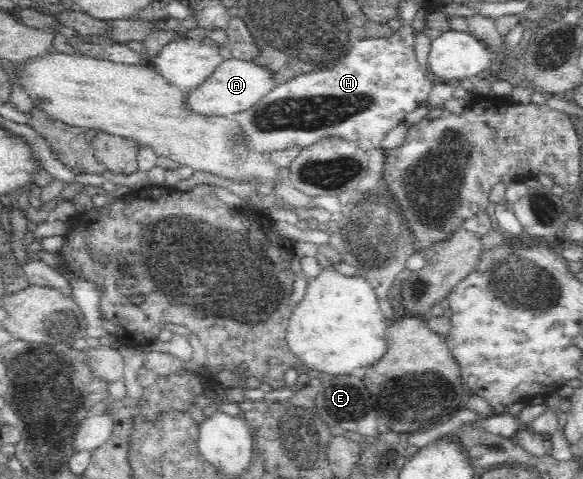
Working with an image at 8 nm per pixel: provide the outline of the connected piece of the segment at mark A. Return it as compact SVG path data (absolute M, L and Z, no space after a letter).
M233 57L223 60L204 82L185 90L182 105L194 114L231 119L235 113L248 110L254 102L258 102L258 98L262 98L276 85L276 81L270 77L270 71L264 67L254 64L254 61L238 60Z

